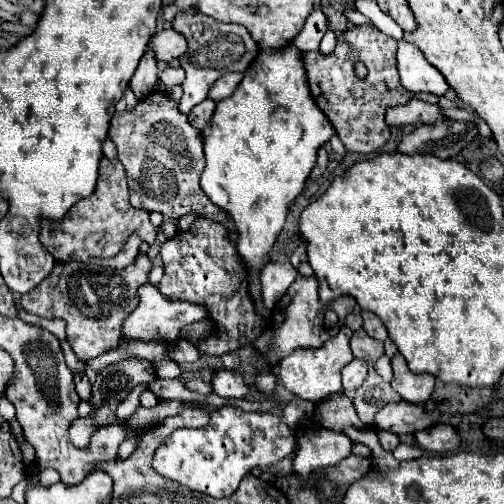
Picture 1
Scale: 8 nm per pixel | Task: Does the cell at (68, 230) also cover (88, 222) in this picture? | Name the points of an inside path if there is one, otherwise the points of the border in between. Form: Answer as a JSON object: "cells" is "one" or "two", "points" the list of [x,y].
{"cells":"one","points":[[78,226]]}

